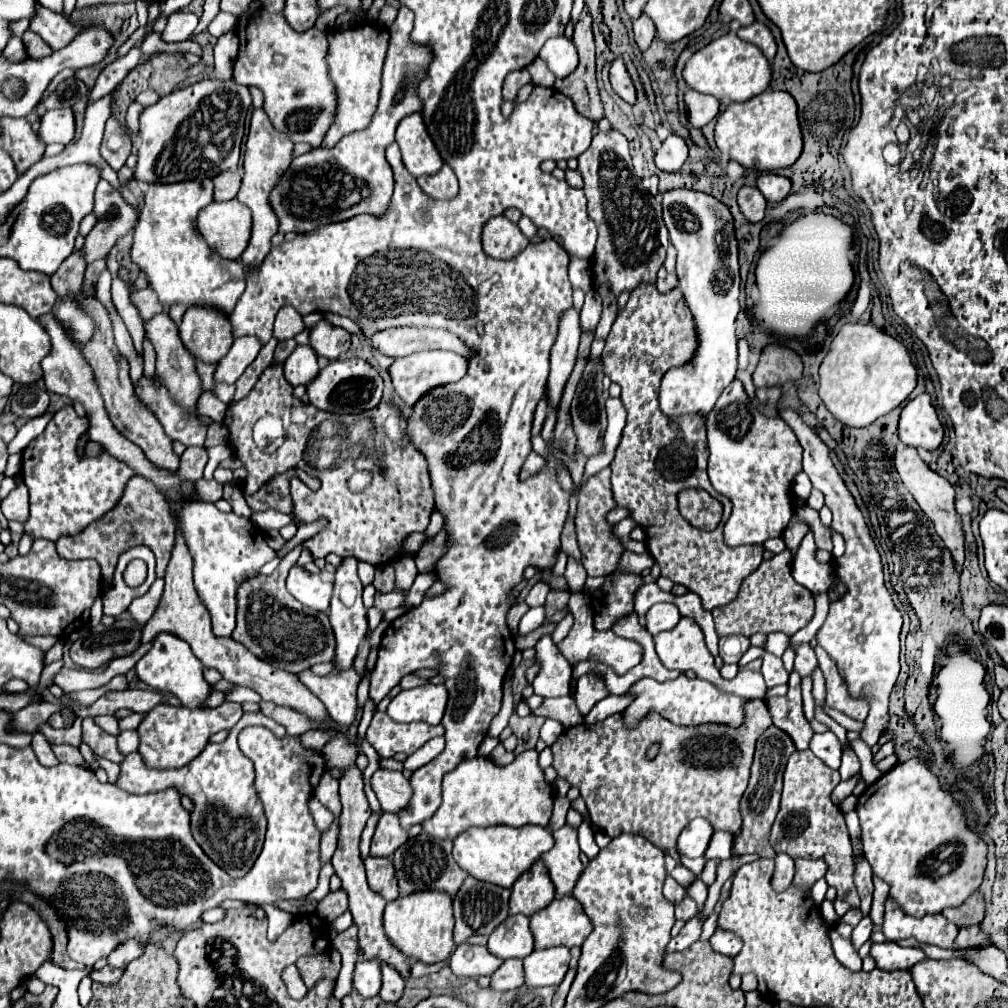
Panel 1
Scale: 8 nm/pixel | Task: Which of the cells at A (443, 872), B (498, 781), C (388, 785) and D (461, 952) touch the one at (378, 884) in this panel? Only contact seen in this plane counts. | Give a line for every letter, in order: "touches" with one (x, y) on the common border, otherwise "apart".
A: touches (395, 876)
B: apart
C: apart
D: apart

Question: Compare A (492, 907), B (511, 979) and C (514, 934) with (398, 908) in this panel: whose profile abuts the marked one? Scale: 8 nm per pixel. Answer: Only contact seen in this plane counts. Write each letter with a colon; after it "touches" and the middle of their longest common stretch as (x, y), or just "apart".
A: touches (453, 921)
B: apart
C: apart

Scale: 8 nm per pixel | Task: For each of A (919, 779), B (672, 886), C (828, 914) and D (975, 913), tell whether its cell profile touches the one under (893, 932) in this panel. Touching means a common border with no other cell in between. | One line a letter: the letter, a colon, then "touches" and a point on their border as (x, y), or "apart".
A: touches (907, 913)
B: apart
C: apart
D: touches (949, 920)

